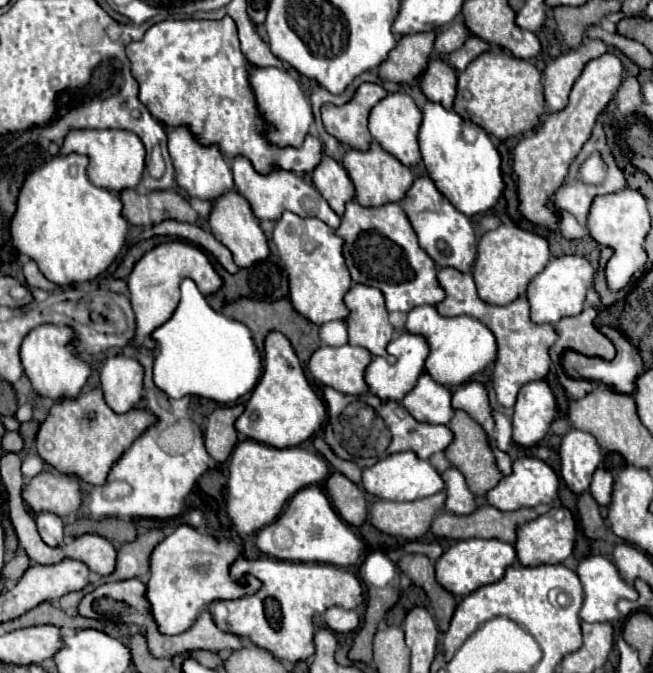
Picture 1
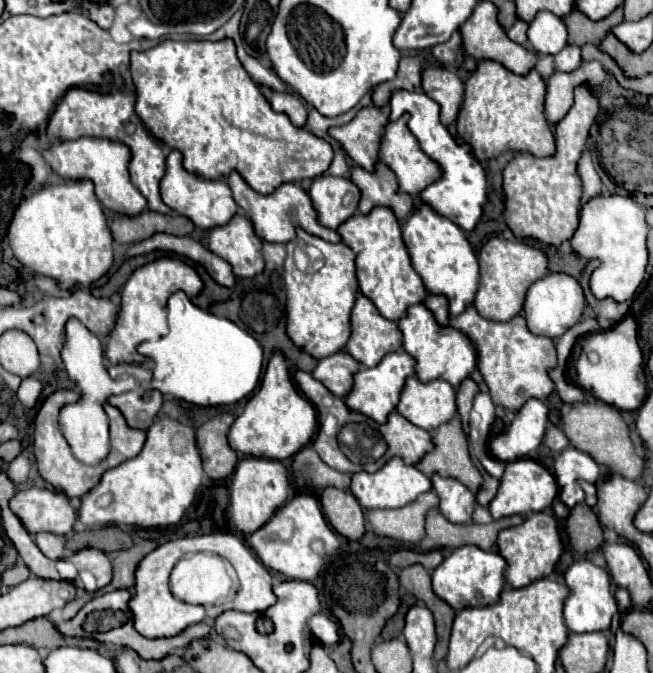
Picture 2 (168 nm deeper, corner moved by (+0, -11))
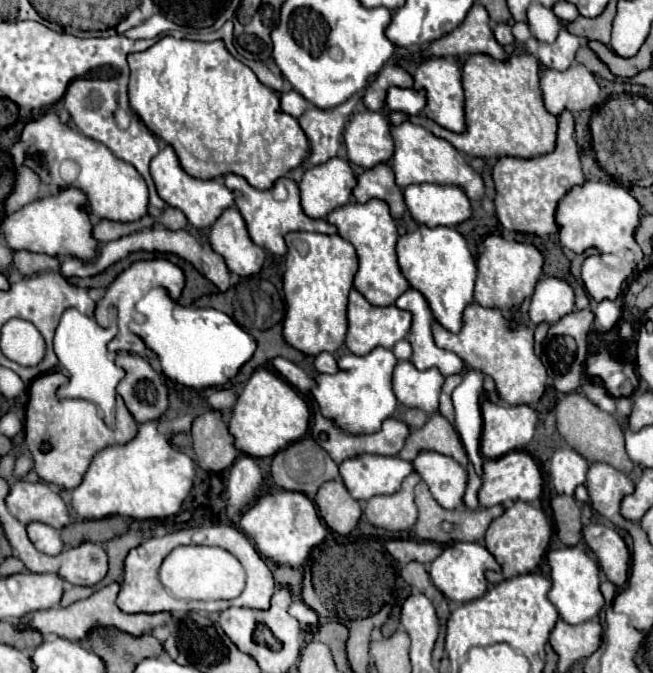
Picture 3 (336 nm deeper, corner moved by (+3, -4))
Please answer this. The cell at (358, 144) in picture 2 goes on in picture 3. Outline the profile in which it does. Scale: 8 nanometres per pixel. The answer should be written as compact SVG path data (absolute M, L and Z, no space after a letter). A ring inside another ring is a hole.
M358 111L346 125L344 145L348 161L358 167L372 169L378 163L386 163L394 153L390 137L390 121L382 111Z

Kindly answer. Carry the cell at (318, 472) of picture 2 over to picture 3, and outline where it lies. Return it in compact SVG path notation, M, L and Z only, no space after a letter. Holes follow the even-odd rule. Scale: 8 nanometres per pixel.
M304 437L300 441L288 445L286 449L278 451L272 459L272 479L274 479L274 483L282 489L288 489L288 491L306 493L308 497L314 497L322 483L334 481L338 477L340 477L338 465L332 461L332 457L324 449L320 449L316 445L316 441L312 437Z

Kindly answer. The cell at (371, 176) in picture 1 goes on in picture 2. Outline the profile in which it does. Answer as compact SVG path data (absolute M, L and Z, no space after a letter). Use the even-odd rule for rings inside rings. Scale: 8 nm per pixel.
M383 162L375 166L375 172L367 172L363 168L355 168L351 172L351 180L361 190L359 212L369 214L375 206L387 206L395 212L397 220L405 220L413 210L413 198L409 194L399 194L397 178L391 168Z

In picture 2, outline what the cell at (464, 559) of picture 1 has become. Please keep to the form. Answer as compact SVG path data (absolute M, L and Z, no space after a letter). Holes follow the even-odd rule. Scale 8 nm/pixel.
M461 546L451 552L433 570L433 592L445 600L455 612L471 606L487 606L499 600L503 588L503 570L507 562L497 552L485 552L477 546Z

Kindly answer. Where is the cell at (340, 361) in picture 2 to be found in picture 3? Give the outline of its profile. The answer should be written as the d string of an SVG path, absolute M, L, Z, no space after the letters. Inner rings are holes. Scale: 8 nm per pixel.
M320 353L316 359L314 359L314 367L318 373L338 373L340 367L338 367L338 359L336 355L332 353Z

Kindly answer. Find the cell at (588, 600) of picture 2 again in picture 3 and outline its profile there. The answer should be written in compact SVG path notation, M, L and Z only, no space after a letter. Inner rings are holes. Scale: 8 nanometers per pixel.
M566 547L566 549L550 551L548 563L550 563L550 577L552 577L552 589L548 593L548 599L558 609L560 619L572 625L596 619L600 609L604 607L604 597L600 593L600 571L596 561L590 559L588 553L580 547Z

